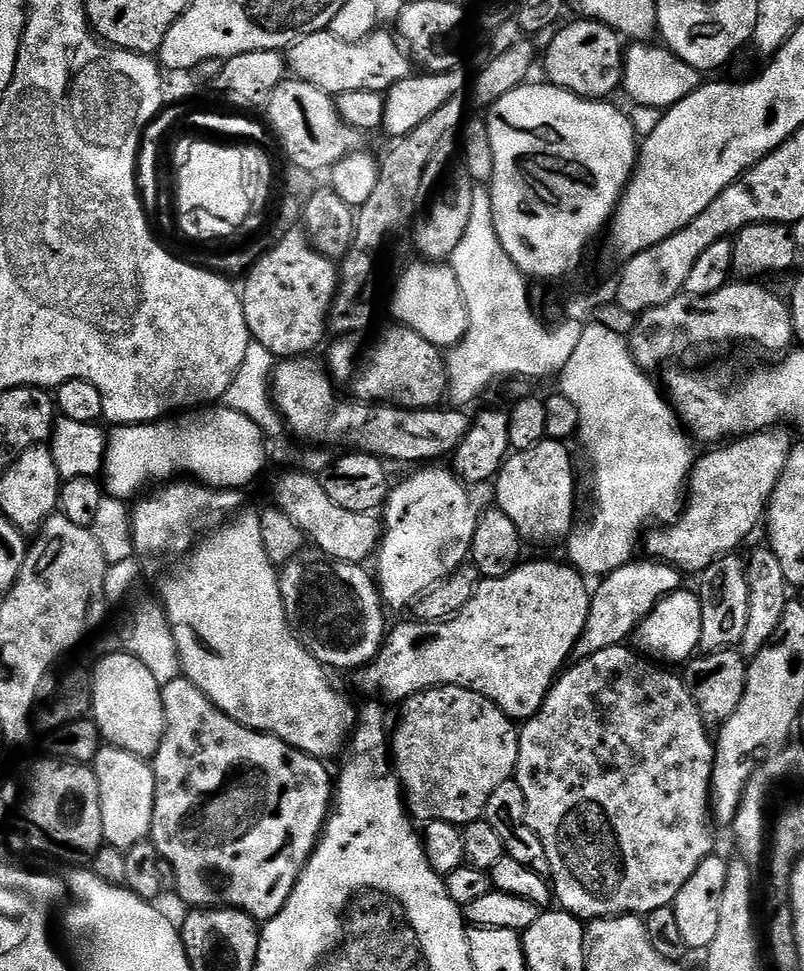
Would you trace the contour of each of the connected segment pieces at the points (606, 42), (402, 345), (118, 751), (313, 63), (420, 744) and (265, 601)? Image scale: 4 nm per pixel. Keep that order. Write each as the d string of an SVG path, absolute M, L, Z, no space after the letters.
M596 18L580 19L573 24L565 23L549 42L548 57L544 60L548 67L547 79L560 88L579 92L581 96L604 98L609 95L607 92L621 87L626 48L624 44L620 45L622 37L611 25L603 24Z
M396 322L381 336L368 340L360 348L360 392L364 398L381 398L411 408L435 408L449 395L448 361L440 345Z
M104 746L96 755L94 771L98 778L104 839L113 848L130 849L152 831L156 769L145 757L128 748Z
M331 30L311 32L304 34L309 34L309 36L302 37L292 49L287 49L286 64L293 77L309 80L319 88L339 94L346 90L379 89L381 86L391 86L397 80L409 75L409 53L406 51L405 45L391 31L388 33L375 30L369 33L366 42L343 40Z
M437 684L434 688L424 688L420 692L415 692L403 701L400 712L400 725L395 725L394 733L390 738L390 752L394 759L394 766L397 775L400 777L402 787L410 797L410 808L417 817L424 816L428 820L450 820L453 822L471 822L479 820L486 810L486 802L490 802L490 794L502 786L502 782L513 779L516 774L516 763L518 762L518 746L520 745L520 733L512 717L506 715L499 707L485 696L482 692L475 692L472 688L463 688L461 684Z
M188 478L169 483L161 488L164 488L161 492L156 492L153 496L145 495L140 498L145 498L145 500L137 499L135 501L135 503L137 502L136 508L134 504L131 509L132 542L135 555L137 557L140 555L152 567L152 572L156 575L156 584L160 587L161 598L159 597L159 599L162 601L162 607L168 617L168 625L172 627L172 637L176 643L176 652L180 655L180 666L183 675L187 679L193 680L225 714L230 718L234 718L240 724L244 724L248 728L254 728L257 732L269 732L272 736L287 740L298 750L302 750L311 756L329 758L328 756L338 755L337 757L339 757L345 751L346 745L349 743L358 723L358 712L355 707L352 709L351 702L342 693L336 692L335 686L328 681L327 670L329 671L329 669L323 663L320 665L308 653L309 645L303 639L300 641L292 633L293 625L288 619L288 611L284 608L284 599L280 593L278 568L266 554L266 546L262 542L262 526L260 525L258 508L255 508L243 496L245 494L243 491L229 490L227 487L221 486L205 486L203 483L193 482Z

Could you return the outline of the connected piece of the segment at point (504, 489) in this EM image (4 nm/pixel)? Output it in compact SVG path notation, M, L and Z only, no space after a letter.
M545 438L534 447L519 449L511 453L497 473L496 484L497 507L511 519L520 532L521 539L539 540L542 544L565 539L572 531L574 522L574 504L576 502L576 474L568 447L561 440Z

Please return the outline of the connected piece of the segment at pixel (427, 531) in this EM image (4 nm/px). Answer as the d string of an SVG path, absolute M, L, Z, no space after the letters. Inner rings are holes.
M420 466L413 476L408 476L400 485L393 487L389 491L388 499L382 508L382 535L380 537L380 546L378 549L378 557L380 556L380 576L378 572L378 587L380 589L381 597L385 605L391 606L392 604L396 608L404 608L408 603L419 601L423 597L424 593L429 588L433 588L435 584L440 583L441 580L447 578L452 571L461 564L465 563L469 559L472 543L474 542L474 530L478 526L480 521L481 509L476 508L476 504L472 501L472 492L467 483L451 467L448 468L428 468L432 466Z

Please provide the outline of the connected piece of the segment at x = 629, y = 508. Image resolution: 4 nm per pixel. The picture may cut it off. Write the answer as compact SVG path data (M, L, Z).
M588 322L584 324L582 338L578 341L574 355L558 376L559 391L571 397L580 408L578 436L584 439L584 448L592 459L592 521L581 536L573 535L567 541L567 559L572 567L588 578L609 576L627 564L633 559L635 552L632 551L639 540L641 543L649 525L675 520L686 503L686 485L694 463L693 437L686 431L669 397L658 384L656 389L655 382L643 371L647 372L638 363L625 337L610 330L610 326Z

